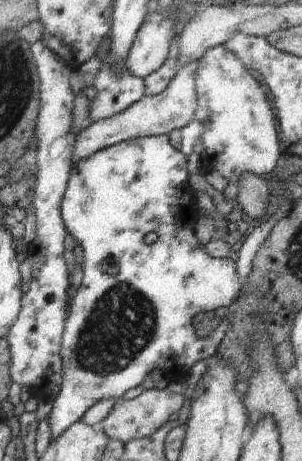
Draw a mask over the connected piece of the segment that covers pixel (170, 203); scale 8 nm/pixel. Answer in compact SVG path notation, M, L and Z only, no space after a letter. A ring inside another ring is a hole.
M168 135L152 136L144 138L135 138L127 140L112 147L102 149L94 155L90 155L88 159L82 159L73 165L70 171L69 181L67 184L66 192L60 203L60 214L66 232L74 237L79 245L82 246L84 257L82 267L84 268L84 277L82 279L81 288L78 289L76 297L69 305L68 318L65 322L64 334L62 337L62 349L60 356L63 362L62 383L60 385L60 391L58 395L53 399L52 411L48 417L48 423L50 423L50 439L58 439L62 436L62 433L66 432L66 429L70 428L70 425L77 423L86 414L86 411L102 401L102 399L114 399L118 400L122 398L122 395L133 389L134 387L141 386L144 377L154 369L154 367L163 366L166 369L165 377L172 381L178 381L179 376L186 377L191 370L194 363L199 361L211 361L216 353L216 349L212 347L212 343L198 343L198 337L195 335L195 329L192 327L192 319L199 313L212 314L214 310L220 307L229 307L234 303L234 299L241 291L242 285L237 278L236 263L230 258L212 258L204 251L204 245L198 241L199 233L197 230L190 226L186 221L186 213L184 207L182 207L182 195L184 190L189 185L189 173L187 171L187 157L179 151L176 151L170 141ZM148 233L156 233L158 239L152 245L146 245L144 243L144 237Z

